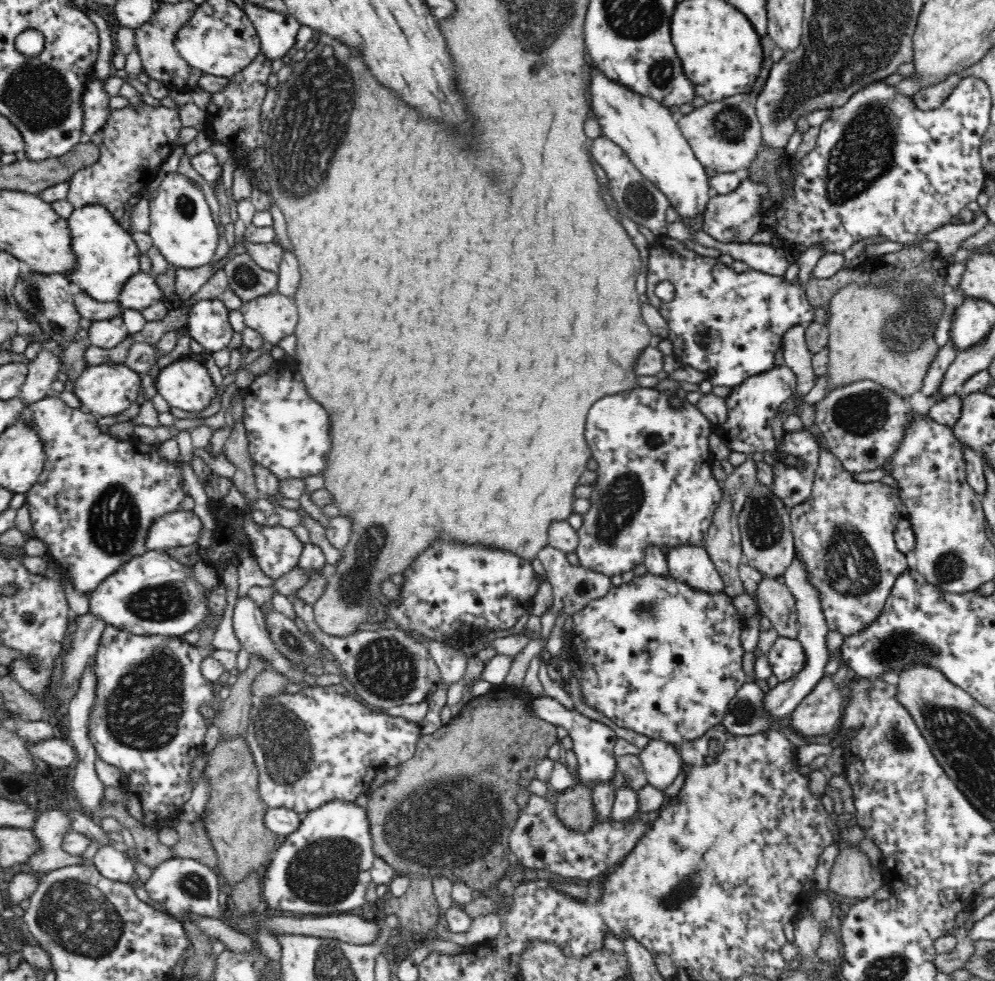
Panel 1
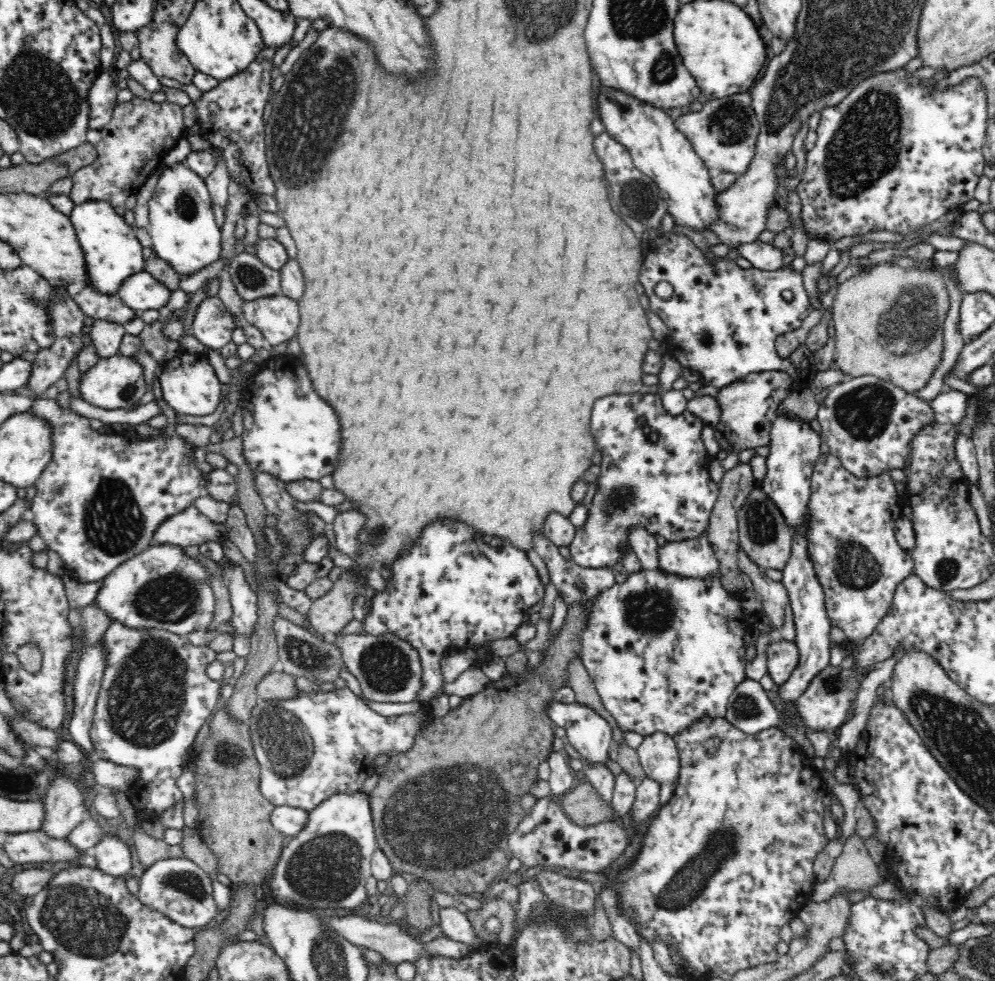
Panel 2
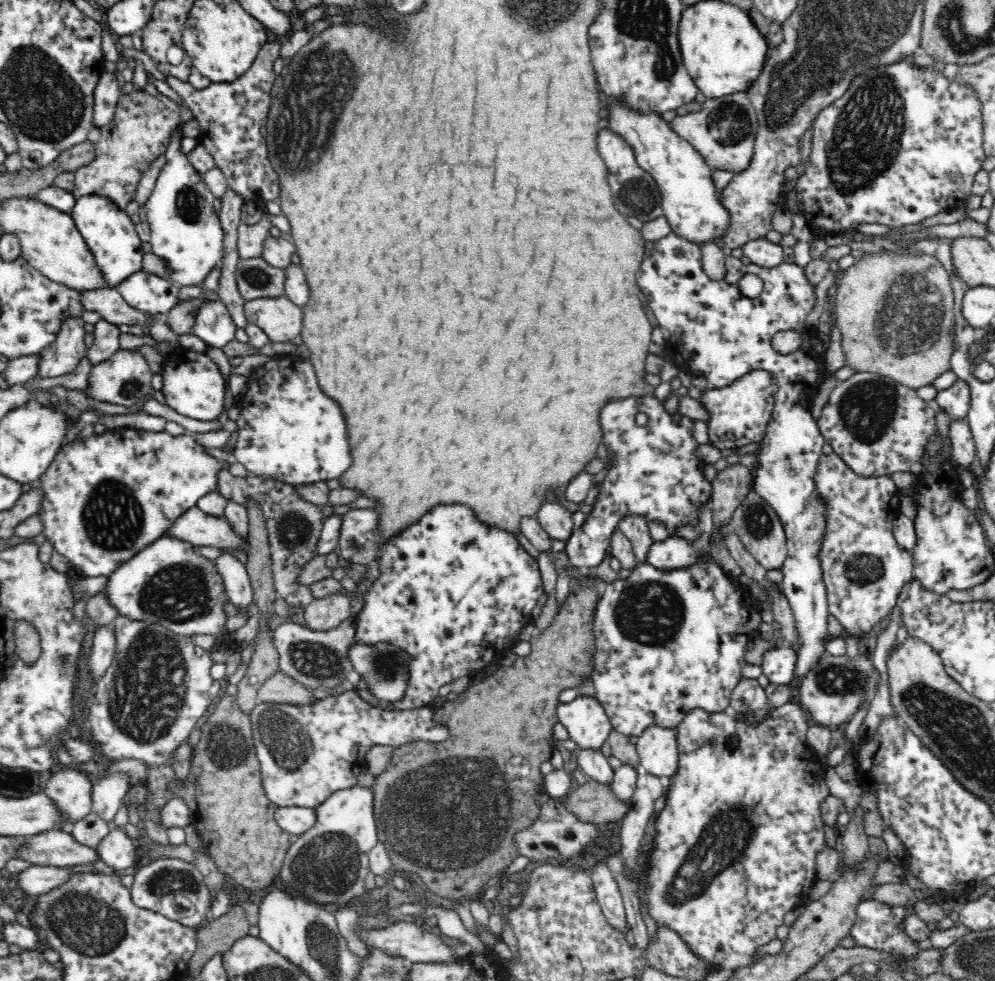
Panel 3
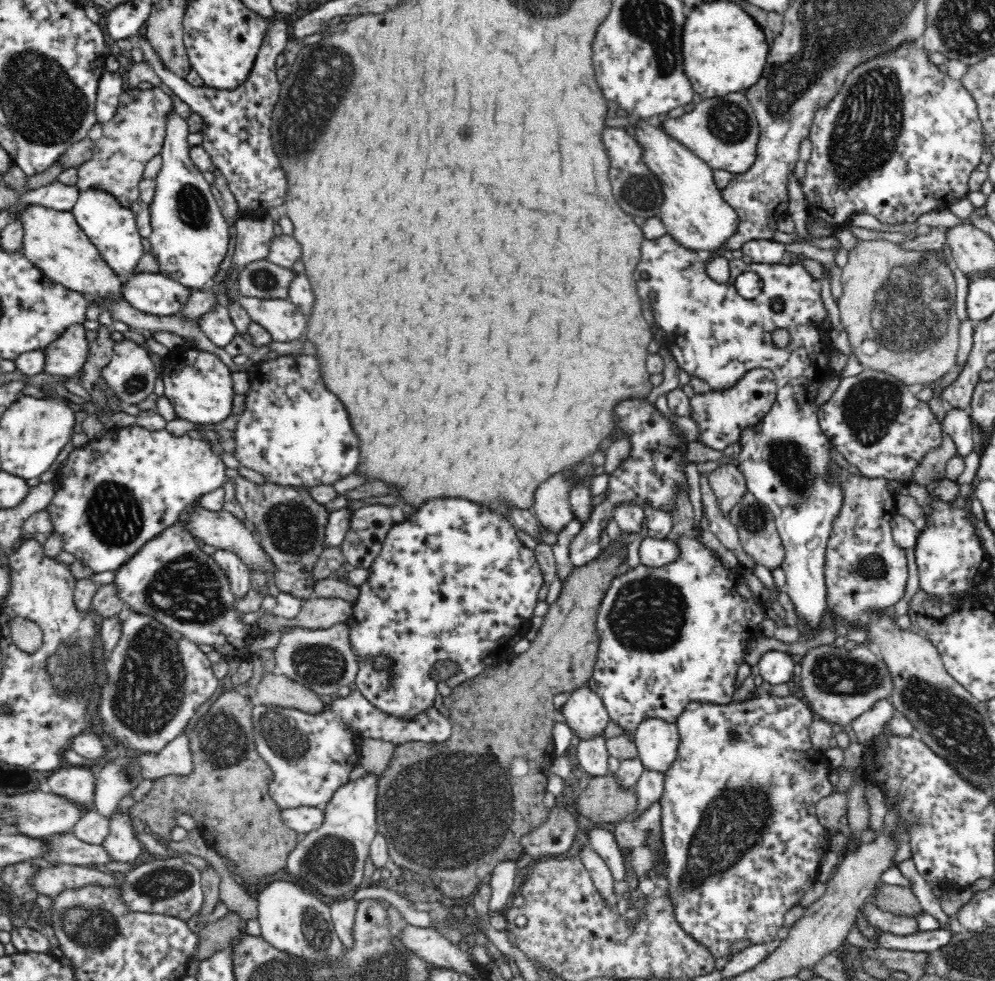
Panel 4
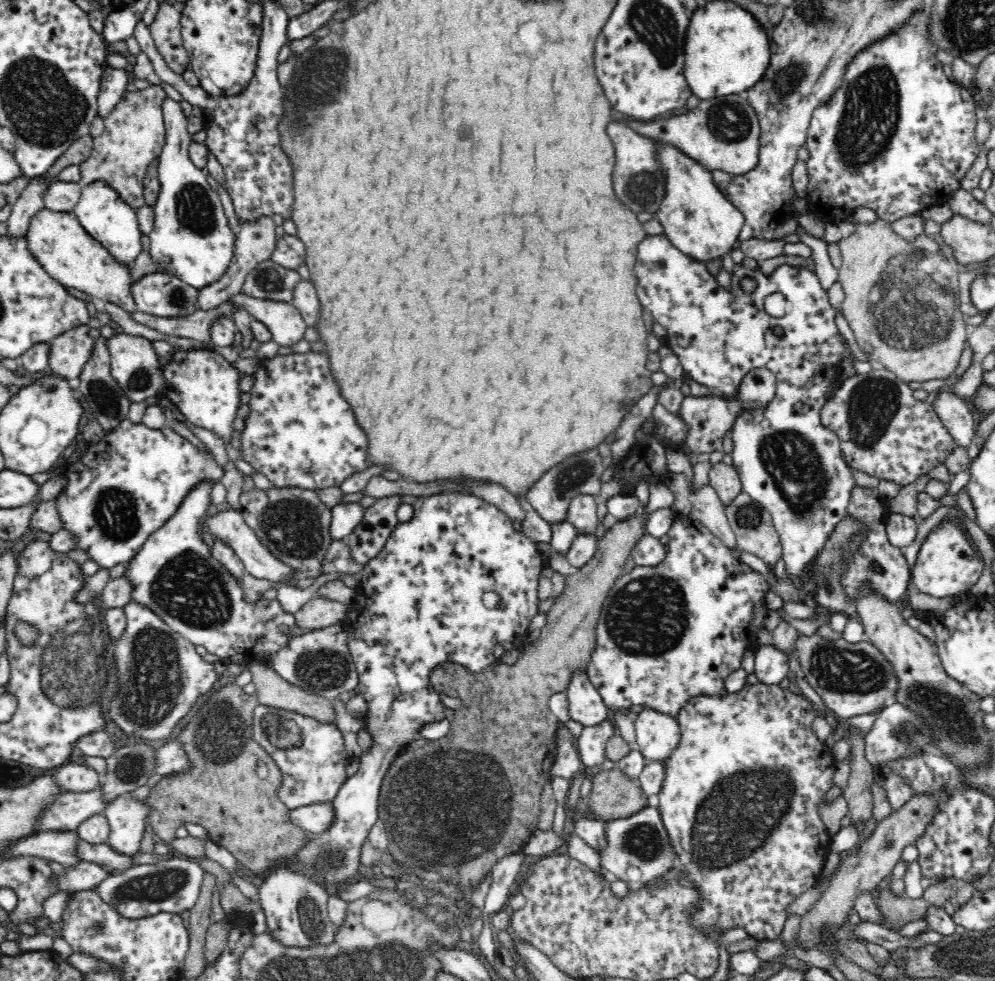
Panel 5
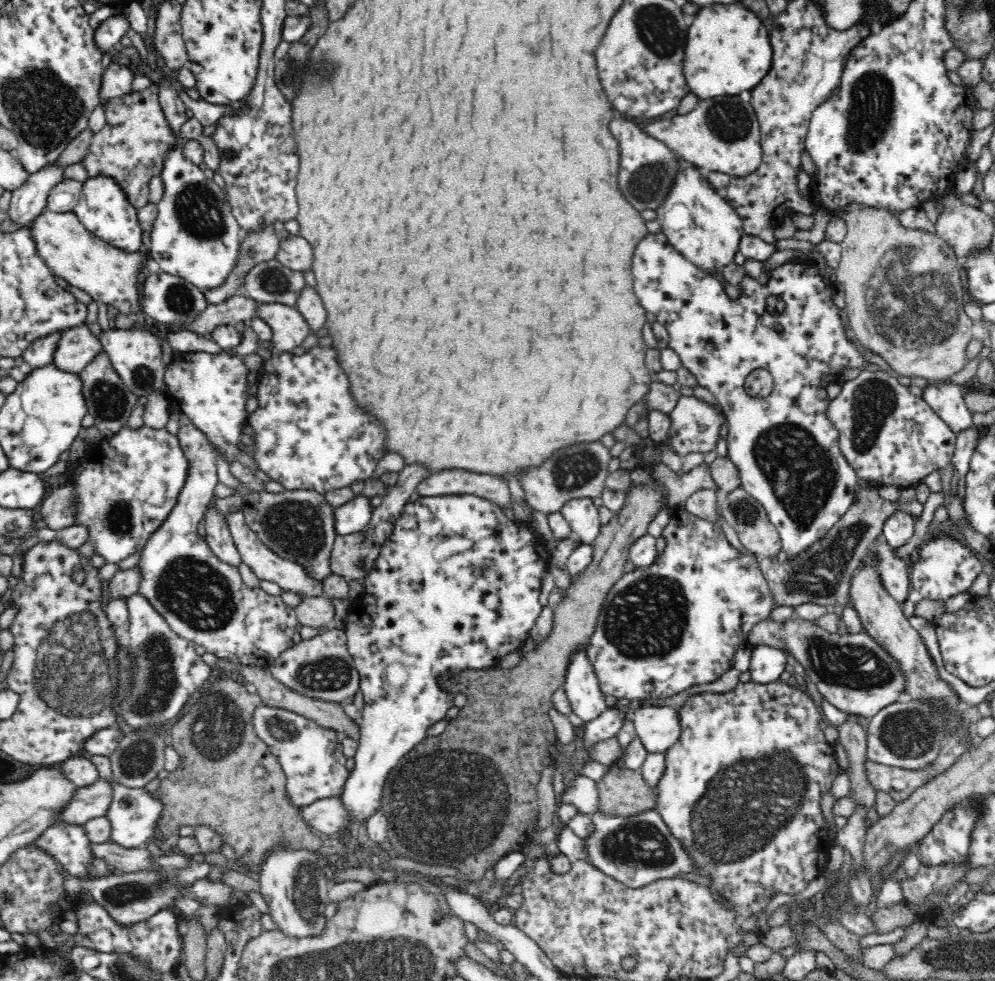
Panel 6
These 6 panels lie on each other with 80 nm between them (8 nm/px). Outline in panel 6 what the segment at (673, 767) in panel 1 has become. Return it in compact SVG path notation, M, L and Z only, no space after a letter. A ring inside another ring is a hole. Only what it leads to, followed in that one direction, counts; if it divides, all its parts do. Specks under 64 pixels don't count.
M642 706L634 712L633 721L647 753L665 754L681 735L680 717L668 706Z

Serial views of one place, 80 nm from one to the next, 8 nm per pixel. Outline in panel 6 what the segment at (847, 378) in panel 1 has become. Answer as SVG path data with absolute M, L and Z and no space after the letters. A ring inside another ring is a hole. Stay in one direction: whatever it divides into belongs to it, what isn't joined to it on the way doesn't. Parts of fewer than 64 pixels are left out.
M851 202L844 208L838 208L837 216L846 221L846 236L840 242L841 261L838 268L835 268L836 280L844 286L844 315L846 315L847 324L856 340L856 345L861 350L868 349L884 358L889 365L889 370L906 382L913 376L926 378L929 381L945 381L950 376L954 376L956 372L960 372L967 364L966 346L968 346L968 342L972 340L973 336L977 336L977 329L974 321L962 309L962 285L960 274L958 273L958 260L952 248L940 239L938 235L934 235L934 232L926 231L926 228L906 228L906 224L902 224L902 216L899 216L898 212L893 212L890 208L877 209L874 208L874 205Z

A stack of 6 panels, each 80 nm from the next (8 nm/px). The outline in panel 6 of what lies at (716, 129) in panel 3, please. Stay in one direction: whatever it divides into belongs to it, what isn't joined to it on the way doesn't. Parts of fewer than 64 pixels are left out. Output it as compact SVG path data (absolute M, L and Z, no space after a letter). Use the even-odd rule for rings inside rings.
M744 92L699 100L691 112L650 122L642 131L661 140L684 162L705 173L723 172L732 177L743 177L757 170L762 160L761 128L756 116L751 98Z

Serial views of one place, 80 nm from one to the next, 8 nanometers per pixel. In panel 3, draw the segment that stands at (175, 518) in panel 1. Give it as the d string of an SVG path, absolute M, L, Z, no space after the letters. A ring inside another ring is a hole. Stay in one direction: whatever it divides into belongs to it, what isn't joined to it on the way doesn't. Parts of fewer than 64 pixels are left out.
M193 506L178 516L172 526L166 528L162 536L174 536L194 544L196 547L210 546L226 551L230 548L245 552L242 542L226 517L216 517L205 514L200 508Z

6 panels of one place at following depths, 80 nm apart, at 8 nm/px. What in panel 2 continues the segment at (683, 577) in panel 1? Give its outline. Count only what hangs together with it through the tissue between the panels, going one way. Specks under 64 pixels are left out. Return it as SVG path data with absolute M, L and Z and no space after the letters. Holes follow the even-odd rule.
M707 533L662 546L659 565L662 571L684 578L713 579L718 573L718 560L710 547Z

